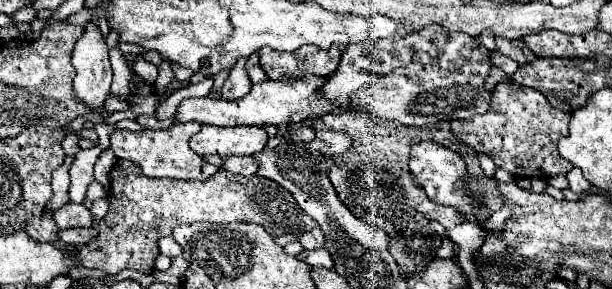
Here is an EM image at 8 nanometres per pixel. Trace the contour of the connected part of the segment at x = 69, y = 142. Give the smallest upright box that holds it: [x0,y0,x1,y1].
[62,131,82,157]

